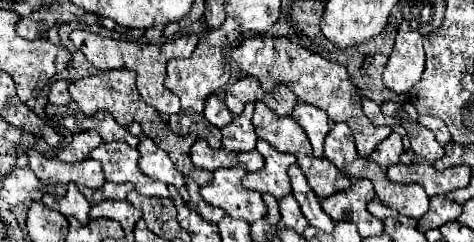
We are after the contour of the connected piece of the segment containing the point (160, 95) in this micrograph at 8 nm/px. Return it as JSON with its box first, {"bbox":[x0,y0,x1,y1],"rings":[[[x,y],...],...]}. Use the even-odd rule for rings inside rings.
{"bbox":[70,30,198,116],"rings":[[[74,30],[70,34],[70,40],[88,58],[88,62],[94,68],[98,68],[100,72],[106,72],[110,68],[134,70],[138,74],[136,76],[136,86],[138,86],[138,92],[140,92],[142,100],[146,104],[150,104],[152,108],[156,108],[158,112],[162,112],[166,116],[180,112],[180,100],[172,92],[168,92],[168,88],[164,88],[166,62],[170,58],[188,58],[194,52],[196,44],[198,44],[198,36],[196,34],[188,34],[188,36],[182,36],[182,38],[176,38],[176,40],[168,40],[168,42],[158,44],[158,46],[152,46],[150,42],[112,40],[112,38],[106,38],[106,36],[100,36],[100,34],[92,34],[88,30]]]}

